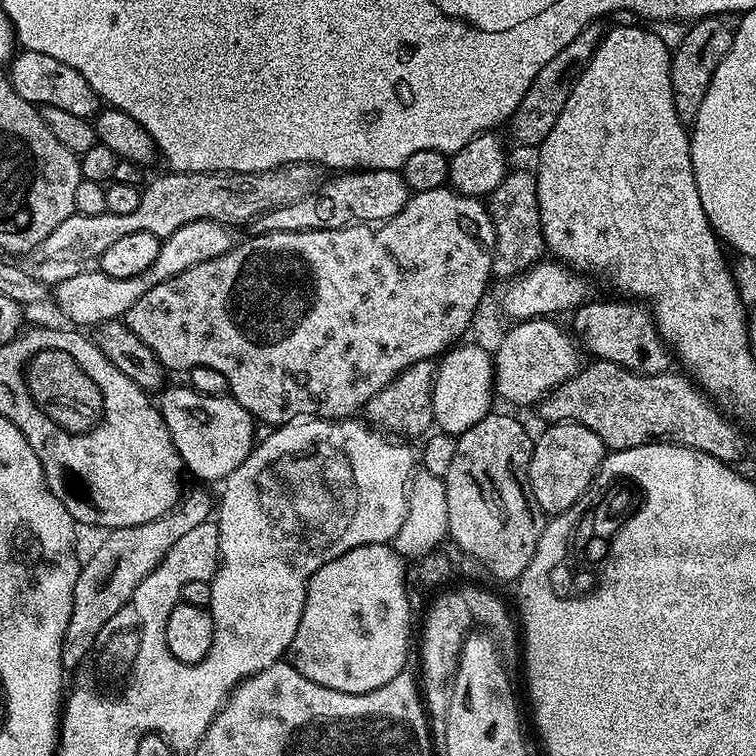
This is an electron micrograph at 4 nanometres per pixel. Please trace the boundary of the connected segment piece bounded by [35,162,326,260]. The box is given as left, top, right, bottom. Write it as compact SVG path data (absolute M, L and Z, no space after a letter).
M290 162L265 172L173 172L168 170L165 173L165 176L160 176L157 180L149 179L143 185L138 207L132 213L78 214L73 212L70 218L65 218L50 233L50 238L46 238L37 246L35 255L40 260L85 258L84 256L98 258L112 243L118 242L118 238L126 238L126 234L145 232L163 238L174 234L174 230L182 230L182 226L199 220L217 220L220 224L229 226L244 223L247 225L256 217L266 214L270 210L278 210L278 206L290 206L290 202L298 202L298 198L314 196L326 179L325 169L321 165L311 164L311 162Z

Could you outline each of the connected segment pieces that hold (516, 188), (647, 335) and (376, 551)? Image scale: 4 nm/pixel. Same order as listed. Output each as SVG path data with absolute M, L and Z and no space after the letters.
M509 171L504 181L487 197L486 205L496 231L492 276L496 278L518 276L537 263L546 252L535 175L531 171Z
M592 298L571 313L570 328L583 351L593 352L591 355L595 359L614 362L640 376L653 376L669 371L673 367L674 356L660 337L651 311L643 303L633 302L628 298L615 299Z
M391 543L358 546L334 558L334 562L326 562L308 583L302 618L292 639L290 663L310 682L346 694L362 694L386 686L390 678L404 671L410 651L408 639L414 636L409 597L406 564Z

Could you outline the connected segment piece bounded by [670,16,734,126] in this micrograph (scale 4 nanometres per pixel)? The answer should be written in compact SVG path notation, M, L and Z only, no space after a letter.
M706 16L702 20L695 21L689 27L692 29L681 38L680 45L674 48L672 52L670 78L672 79L672 89L674 90L674 110L685 126L691 125L698 118L698 110L702 110L702 101L706 98L706 90L710 90L710 82L714 78L714 70L718 70L722 58L726 58L726 54L730 54L734 28L731 23L728 25L726 21L727 19L718 16Z

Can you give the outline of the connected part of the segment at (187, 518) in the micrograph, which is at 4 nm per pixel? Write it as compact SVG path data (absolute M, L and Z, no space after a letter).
M196 486L200 488L187 489L186 495L180 503L172 509L171 512L162 514L154 522L142 522L142 526L126 526L125 528L113 528L107 533L108 536L96 548L96 553L89 560L83 561L78 582L74 582L74 606L70 610L70 622L66 622L66 634L62 638L62 668L70 670L76 668L92 652L92 647L97 647L101 639L103 627L110 622L115 615L122 610L123 606L134 590L162 562L162 558L167 554L168 548L178 542L178 538L183 538L189 530L194 530L194 526L202 526L209 523L210 517L214 512L214 496L207 492L207 487Z

